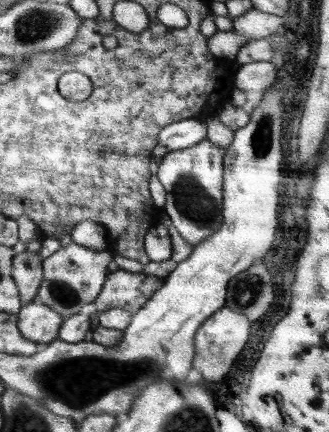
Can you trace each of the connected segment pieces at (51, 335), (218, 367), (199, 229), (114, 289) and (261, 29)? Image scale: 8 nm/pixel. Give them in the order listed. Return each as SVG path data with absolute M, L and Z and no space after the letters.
M30 301L16 314L21 335L28 340L45 345L59 338L63 316L44 303Z
M226 306L220 308L203 321L202 326L196 331L193 367L199 370L206 380L222 380L234 364L232 358L238 358L238 354L246 346L244 342L248 342L248 336L250 336L250 320L243 314L232 312Z
M205 139L186 150L169 152L158 159L156 176L166 190L166 204L162 211L166 212L179 235L192 246L213 235L222 224L224 154L220 146Z
M119 269L110 272L95 298L96 312L102 314L112 308L122 308L130 314L136 314L152 295L162 288L163 280L148 276L143 271L130 272Z
M251 7L242 16L233 18L232 22L232 28L227 33L209 37L207 47L214 56L235 61L240 47L252 39L270 37L283 26L284 19Z

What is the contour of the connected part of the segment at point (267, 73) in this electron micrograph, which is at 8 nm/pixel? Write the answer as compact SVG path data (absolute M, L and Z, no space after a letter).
M259 60L241 65L235 74L235 86L242 91L266 91L274 84L278 65L274 61Z

